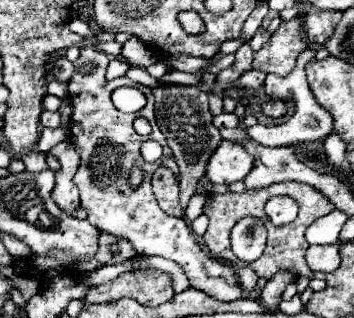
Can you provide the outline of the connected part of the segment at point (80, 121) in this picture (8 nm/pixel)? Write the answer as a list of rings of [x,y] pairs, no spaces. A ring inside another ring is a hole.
[[[82,47],[82,49],[80,49],[80,57],[74,61],[74,65],[82,65],[82,63],[88,63],[88,61],[98,63],[96,71],[90,73],[90,75],[74,73],[74,77],[70,77],[70,85],[68,85],[70,95],[72,95],[72,109],[74,109],[74,113],[72,113],[72,143],[76,145],[76,151],[78,151],[80,157],[82,157],[82,167],[78,169],[78,173],[76,173],[76,177],[74,177],[74,183],[76,183],[78,189],[80,189],[80,201],[82,201],[82,207],[88,211],[88,221],[90,221],[96,229],[100,229],[100,231],[106,231],[106,233],[118,235],[118,237],[126,237],[126,239],[134,245],[134,249],[138,251],[138,255],[160,255],[160,257],[164,257],[164,259],[170,259],[170,261],[178,263],[178,265],[184,269],[184,273],[186,273],[186,277],[190,279],[190,285],[192,285],[194,289],[198,289],[198,291],[202,291],[202,293],[218,299],[218,301],[236,301],[236,299],[240,299],[240,297],[242,297],[242,287],[240,287],[240,283],[238,283],[236,269],[234,269],[232,265],[228,265],[228,263],[222,263],[222,261],[210,257],[208,251],[204,251],[204,245],[200,243],[200,237],[194,235],[192,229],[188,229],[188,223],[186,223],[184,219],[178,219],[178,217],[172,217],[172,215],[164,213],[164,211],[160,209],[154,193],[152,193],[152,183],[150,183],[150,179],[152,179],[154,171],[162,165],[162,159],[166,159],[166,157],[170,155],[170,147],[168,147],[168,143],[166,143],[166,137],[162,135],[162,131],[158,129],[156,119],[154,119],[154,95],[152,95],[152,89],[150,89],[150,87],[136,85],[140,91],[144,91],[144,95],[146,95],[146,99],[148,99],[148,103],[146,103],[146,107],[142,109],[140,115],[146,117],[146,119],[152,123],[152,135],[140,137],[140,135],[134,131],[134,127],[132,127],[136,115],[120,113],[120,111],[114,107],[112,99],[110,99],[112,91],[116,89],[114,85],[118,85],[118,87],[122,87],[122,85],[134,85],[134,81],[130,81],[128,77],[120,77],[120,83],[116,83],[116,81],[106,83],[106,77],[104,77],[104,75],[106,75],[106,67],[108,67],[108,61],[110,61],[108,55],[102,53],[102,51],[92,49],[92,47]],[[148,139],[154,139],[154,141],[158,141],[160,145],[164,145],[164,155],[162,155],[162,159],[158,159],[156,163],[146,163],[146,161],[142,159],[142,155],[140,155],[140,145],[142,145],[144,141],[148,141]],[[132,167],[142,167],[142,169],[144,169],[144,183],[142,183],[138,189],[130,189],[130,187],[128,187],[128,173],[130,173]]]

